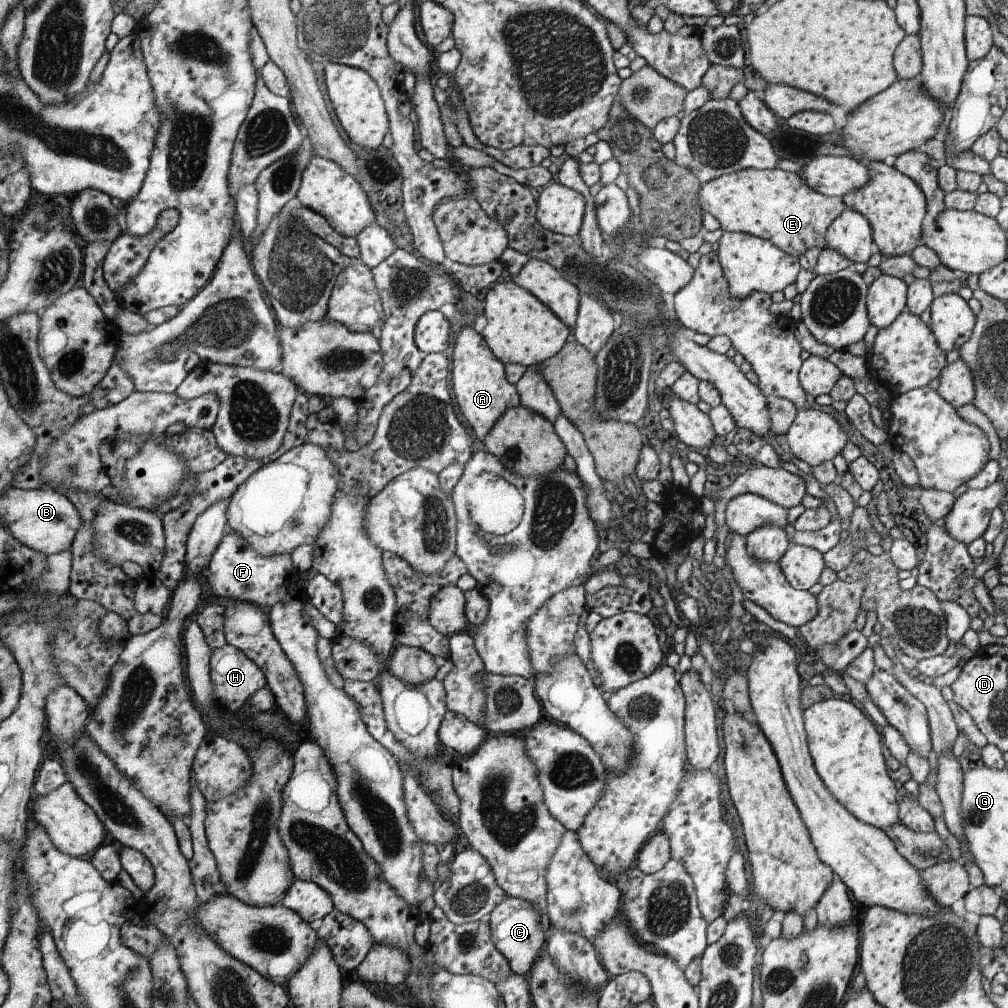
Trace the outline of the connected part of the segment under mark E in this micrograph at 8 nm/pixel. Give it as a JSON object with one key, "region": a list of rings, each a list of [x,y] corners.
{"region":[[[743,169],[739,172],[734,172],[733,174],[726,174],[725,176],[714,178],[713,180],[702,184],[698,194],[698,202],[703,213],[709,213],[716,220],[718,220],[723,231],[749,233],[750,235],[768,240],[769,242],[772,242],[774,246],[778,246],[782,252],[790,254],[790,256],[796,257],[797,259],[804,254],[806,250],[810,250],[810,248],[817,247],[821,250],[826,249],[826,241],[824,240],[824,236],[826,236],[827,229],[832,225],[832,222],[834,222],[836,218],[840,217],[840,214],[842,214],[845,208],[845,205],[840,197],[825,196],[820,192],[816,192],[816,190],[812,190],[812,188],[806,184],[806,182],[799,176],[798,173],[785,172],[784,170],[780,169]]]}

